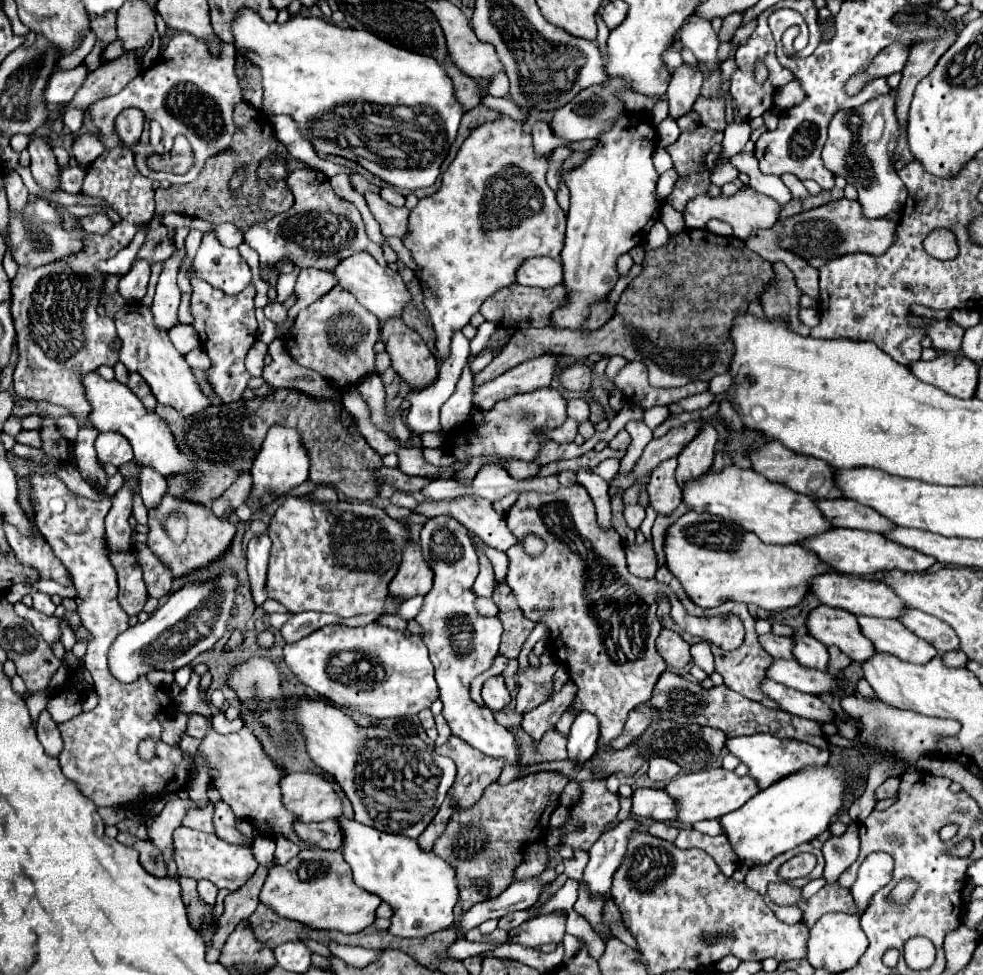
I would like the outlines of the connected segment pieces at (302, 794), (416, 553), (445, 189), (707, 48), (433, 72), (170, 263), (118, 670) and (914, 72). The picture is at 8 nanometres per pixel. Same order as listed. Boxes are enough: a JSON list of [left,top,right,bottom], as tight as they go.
[[281,772,341,822],[389,542,433,600],[401,114,565,362],[681,16,721,72],[233,10,465,190],[151,250,185,330],[109,568,237,682],[897,28,957,128]]

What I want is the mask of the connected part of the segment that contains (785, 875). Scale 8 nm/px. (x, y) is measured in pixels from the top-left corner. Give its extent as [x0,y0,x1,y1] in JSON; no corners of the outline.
[779,853,815,880]

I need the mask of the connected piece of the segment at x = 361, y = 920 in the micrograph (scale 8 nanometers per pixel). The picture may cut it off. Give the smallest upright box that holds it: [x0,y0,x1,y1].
[259,848,381,934]

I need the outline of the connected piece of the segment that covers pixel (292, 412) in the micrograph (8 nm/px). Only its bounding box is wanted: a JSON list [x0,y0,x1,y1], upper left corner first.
[157,388,431,506]

